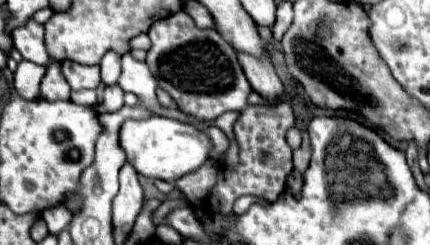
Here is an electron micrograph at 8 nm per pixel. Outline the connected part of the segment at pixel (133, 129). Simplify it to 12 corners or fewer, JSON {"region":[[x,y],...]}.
{"region":[[153,115],[119,137],[137,173],[169,183],[205,165],[195,125]]}

